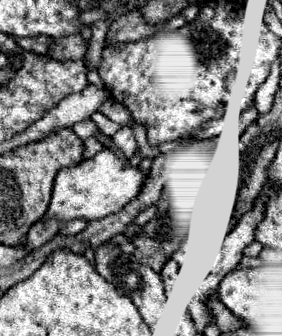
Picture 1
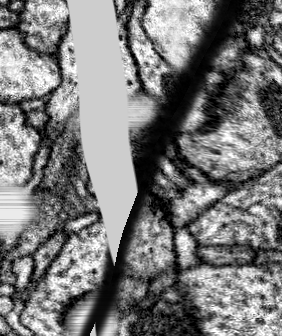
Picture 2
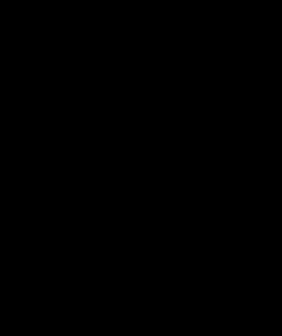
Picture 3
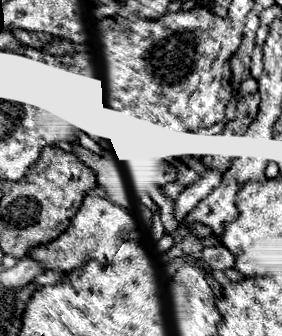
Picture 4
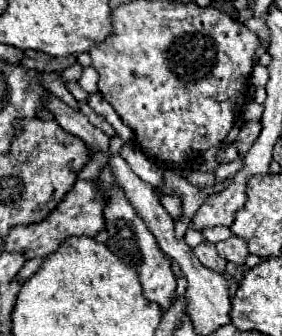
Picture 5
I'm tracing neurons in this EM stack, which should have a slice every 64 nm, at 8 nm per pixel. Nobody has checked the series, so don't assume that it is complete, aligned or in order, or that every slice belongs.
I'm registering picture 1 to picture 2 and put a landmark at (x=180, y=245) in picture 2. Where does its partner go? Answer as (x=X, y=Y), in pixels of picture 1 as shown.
(x=92, y=58)

